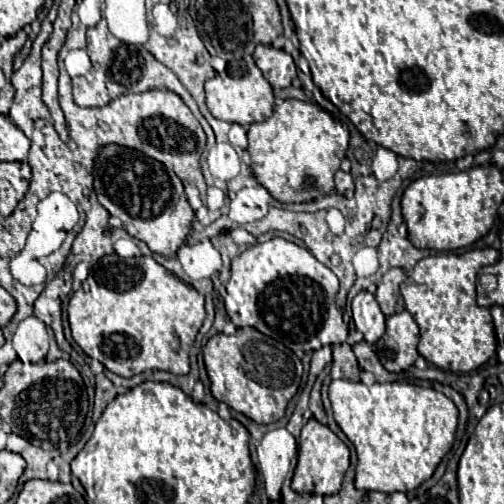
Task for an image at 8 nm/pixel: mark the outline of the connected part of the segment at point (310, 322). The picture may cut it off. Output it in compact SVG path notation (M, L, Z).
M272 238L248 246L232 260L232 276L226 285L224 304L236 328L252 326L280 340L294 352L298 352L298 348L312 352L342 344L348 338L348 326L342 320L342 312L336 308L338 286L336 274L318 262L306 248L284 238Z

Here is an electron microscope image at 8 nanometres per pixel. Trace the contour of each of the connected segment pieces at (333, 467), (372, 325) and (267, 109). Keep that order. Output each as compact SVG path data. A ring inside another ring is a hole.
M310 418L302 428L300 444L298 444L298 464L292 478L292 490L298 494L338 494L344 474L350 466L350 448L324 424L316 418Z
M370 292L356 294L352 300L352 319L356 330L364 334L364 340L368 344L374 344L378 338L382 338L386 330L386 316Z
M242 56L240 60L224 60L224 70L216 70L216 76L206 82L206 104L214 118L250 126L254 122L264 122L272 116L274 94L270 82L262 76L260 68L254 64L252 56Z

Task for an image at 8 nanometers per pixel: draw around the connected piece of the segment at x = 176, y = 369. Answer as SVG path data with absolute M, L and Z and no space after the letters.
M150 256L100 258L68 302L76 344L118 376L134 376L144 370L188 374L190 348L205 317L204 296Z

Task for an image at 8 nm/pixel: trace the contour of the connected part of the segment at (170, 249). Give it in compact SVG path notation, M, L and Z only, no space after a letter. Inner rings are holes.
M106 144L100 148L94 160L94 192L98 202L112 216L122 220L126 232L144 240L152 252L174 256L190 234L194 210L186 200L180 178L172 170L164 168L164 164L144 156L142 152L120 148L118 144Z

